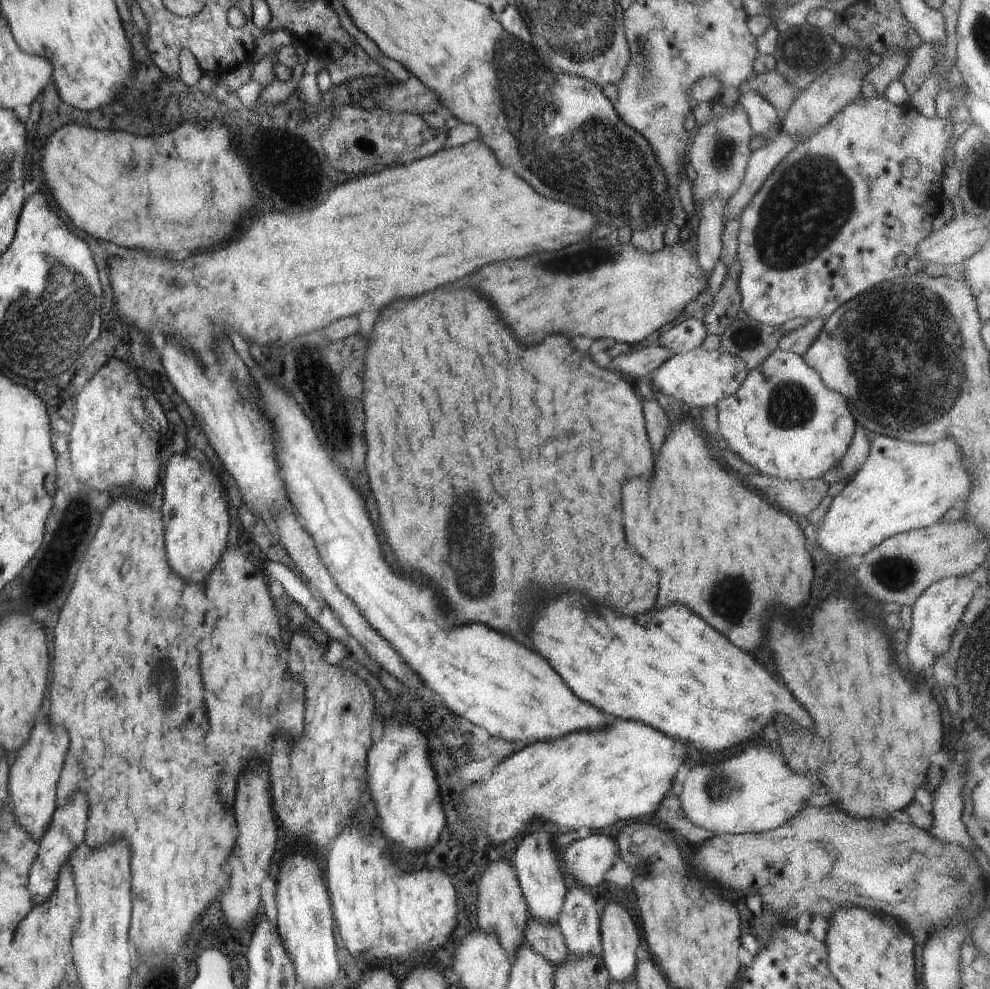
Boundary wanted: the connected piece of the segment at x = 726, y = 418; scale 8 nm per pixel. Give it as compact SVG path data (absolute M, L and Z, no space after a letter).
M779 348L770 353L770 356L766 357L764 362L760 362L758 368L750 370L747 374L744 382L740 385L740 388L732 395L723 398L714 408L718 410L718 424L720 424L720 434L722 438L726 440L728 448L738 456L742 458L746 464L750 464L754 470L758 470L760 474L766 474L766 476L774 476L774 478L782 478L782 480L810 480L820 478L834 466L840 464L840 460L844 458L844 454L848 451L850 444L854 438L855 428L858 426L852 414L848 411L846 400L844 396L834 392L834 390L828 390L825 384L822 384L822 379L816 370L812 370L810 366L807 366L803 357L798 354L794 354L790 351L783 351Z

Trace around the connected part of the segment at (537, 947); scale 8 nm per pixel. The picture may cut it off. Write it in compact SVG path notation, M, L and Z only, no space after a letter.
M530 918L525 931L525 940L529 948L550 965L560 967L569 960L569 953L559 927L544 925Z

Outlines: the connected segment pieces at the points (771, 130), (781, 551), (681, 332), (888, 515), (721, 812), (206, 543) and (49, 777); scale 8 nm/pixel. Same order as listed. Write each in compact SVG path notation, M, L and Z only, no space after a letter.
M754 90L746 93L742 91L738 97L738 105L748 113L748 124L753 136L764 136L769 141L780 131L780 115L762 94Z
M676 422L668 430L650 488L634 480L624 482L622 492L626 542L660 574L658 608L668 608L676 602L684 604L694 614L702 614L702 620L714 630L718 628L718 632L726 634L734 646L744 652L752 652L762 642L762 630L766 628L766 614L770 608L800 612L808 602L814 566L806 552L806 538L802 530L788 514L772 508L760 496L726 474L708 454L704 440L692 424Z
M688 314L681 323L664 332L658 342L662 348L670 350L675 355L700 347L706 336L707 327L704 326L701 317L696 318Z
M877 435L870 444L869 452L870 455L858 473L846 482L846 488L832 500L824 516L824 524L816 534L818 544L826 554L842 559L850 556L852 558L850 568L853 568L854 562L862 559L866 552L870 552L884 540L902 532L927 528L941 521L950 508L962 506L972 492L972 476L966 472L962 464L962 454L956 442L952 440L919 444Z
M763 739L752 744L754 746L733 750L726 760L692 768L688 778L683 780L679 804L695 826L732 835L778 829L807 805L806 799L825 790L813 775L792 772L779 746L774 750Z
M174 456L164 472L162 520L166 530L168 566L184 580L203 582L226 552L230 534L230 506L227 492L220 490L216 478L192 458Z
M38 724L26 745L15 754L14 766L10 774L10 803L15 822L36 843L40 842L51 826L56 814L56 782L62 772L64 756L68 752L68 734L50 724Z

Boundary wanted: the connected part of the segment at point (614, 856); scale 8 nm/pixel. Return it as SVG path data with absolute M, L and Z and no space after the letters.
M602 834L576 840L560 854L563 873L580 887L598 887L604 882L603 875L618 860L617 848L612 837Z

